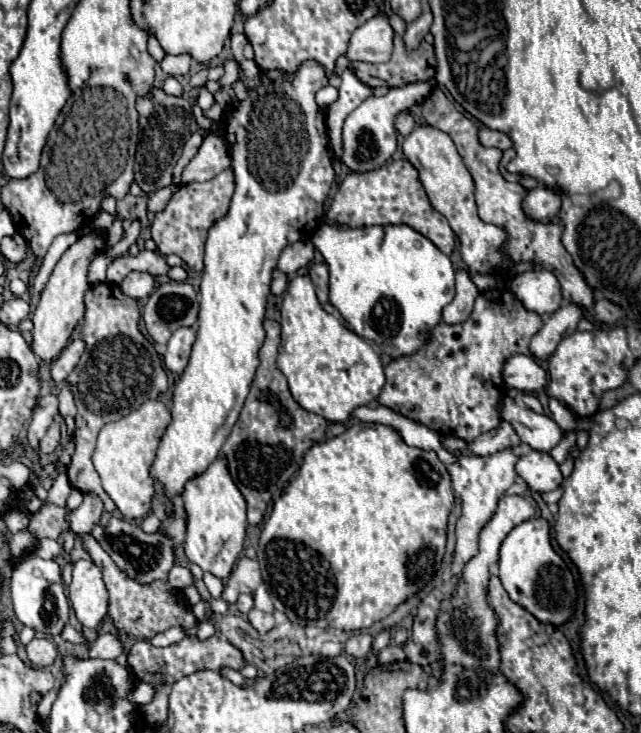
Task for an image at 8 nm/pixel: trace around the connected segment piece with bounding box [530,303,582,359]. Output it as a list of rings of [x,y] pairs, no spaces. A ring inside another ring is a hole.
[[[568,303],[560,307],[558,311],[550,313],[544,319],[542,329],[536,333],[534,341],[530,343],[532,355],[538,359],[548,359],[550,353],[554,353],[558,341],[568,337],[582,319],[582,307],[576,303]]]

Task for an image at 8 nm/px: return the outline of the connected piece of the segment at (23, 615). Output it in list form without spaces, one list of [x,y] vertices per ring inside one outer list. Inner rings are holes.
[[[30,553],[30,555],[22,557],[22,561],[18,561],[12,569],[10,593],[12,593],[16,617],[24,625],[32,627],[34,631],[56,635],[66,625],[68,615],[70,615],[70,605],[68,605],[68,599],[66,599],[66,593],[64,593],[62,573],[60,573],[60,567],[58,567],[56,561],[40,559],[36,553]]]

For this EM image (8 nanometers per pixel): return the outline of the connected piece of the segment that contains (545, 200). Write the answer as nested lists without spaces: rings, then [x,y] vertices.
[[[538,185],[536,189],[528,191],[528,195],[524,199],[526,215],[534,217],[536,221],[542,221],[542,223],[550,223],[552,219],[556,219],[560,205],[562,205],[560,193],[556,193],[554,189],[550,189],[546,185]]]

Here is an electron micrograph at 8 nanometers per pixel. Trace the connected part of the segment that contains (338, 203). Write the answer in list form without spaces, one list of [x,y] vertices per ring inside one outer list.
[[[398,159],[368,173],[350,173],[340,183],[334,201],[328,209],[328,219],[338,225],[362,227],[362,225],[392,225],[406,223],[424,237],[428,237],[444,255],[454,251],[456,235],[450,229],[446,217],[438,213],[420,183],[416,167],[408,159]]]

